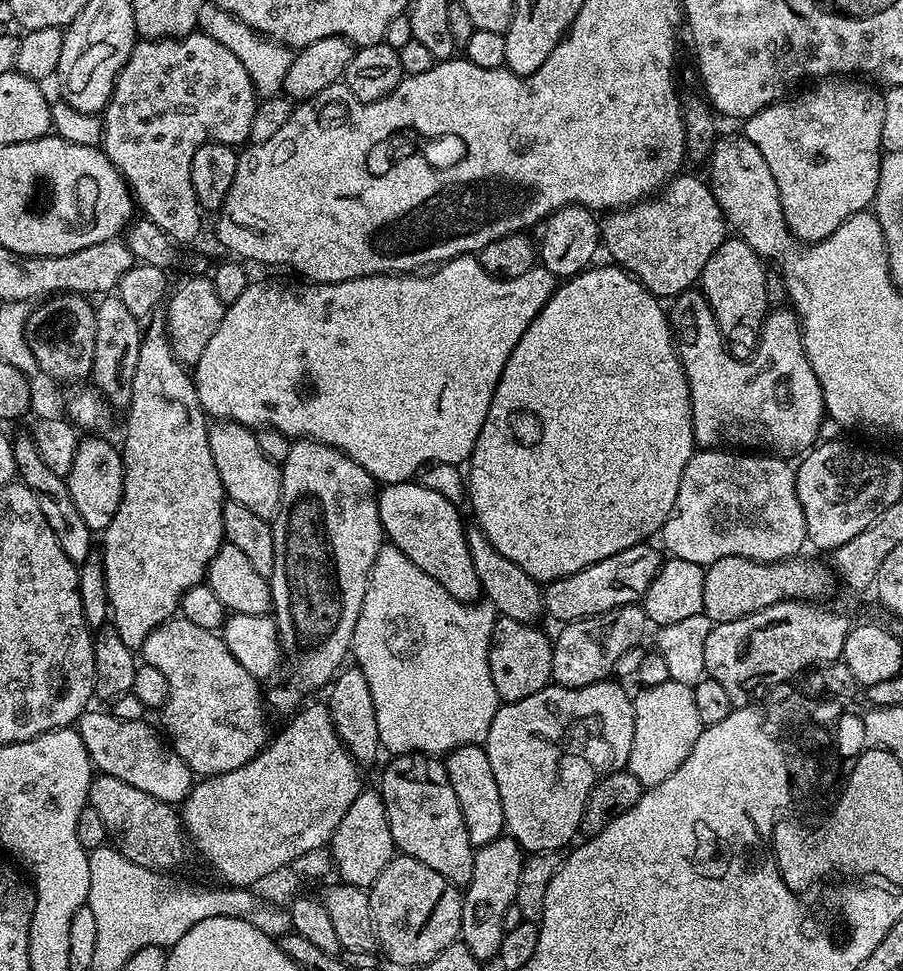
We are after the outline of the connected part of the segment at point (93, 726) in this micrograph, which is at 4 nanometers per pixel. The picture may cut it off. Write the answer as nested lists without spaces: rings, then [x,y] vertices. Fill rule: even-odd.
[[[88,710],[78,721],[78,731],[93,765],[103,775],[113,776],[152,796],[161,804],[179,805],[194,787],[194,774],[176,751],[143,719],[120,720],[113,714]]]

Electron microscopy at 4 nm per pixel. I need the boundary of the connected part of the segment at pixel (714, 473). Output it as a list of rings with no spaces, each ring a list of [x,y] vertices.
[[[720,450],[693,451],[678,488],[676,511],[669,516],[662,529],[663,551],[669,557],[701,566],[731,556],[750,558],[763,564],[793,559],[799,553],[796,551],[808,540],[806,518],[802,514],[802,506],[796,493],[796,474],[793,465],[776,454],[735,456],[732,452],[716,451]]]

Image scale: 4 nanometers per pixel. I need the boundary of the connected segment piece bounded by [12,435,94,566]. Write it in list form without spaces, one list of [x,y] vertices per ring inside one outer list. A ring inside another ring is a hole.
[[[31,435],[15,437],[12,440],[12,453],[19,479],[38,498],[38,506],[42,514],[46,514],[46,522],[50,522],[50,530],[54,530],[54,538],[58,538],[58,546],[66,550],[66,558],[70,558],[73,564],[77,566],[83,564],[94,550],[92,544],[94,533],[86,526],[82,514],[78,514],[78,506],[74,506],[74,498],[70,498],[67,479],[50,470]]]

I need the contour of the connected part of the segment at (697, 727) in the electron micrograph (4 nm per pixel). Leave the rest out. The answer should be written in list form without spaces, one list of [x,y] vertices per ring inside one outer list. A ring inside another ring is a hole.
[[[667,680],[662,682],[662,686],[644,688],[641,693],[634,700],[634,746],[626,749],[626,768],[645,789],[650,789],[670,778],[686,762],[686,758],[694,750],[694,744],[698,742],[702,725],[689,685],[677,680]]]

